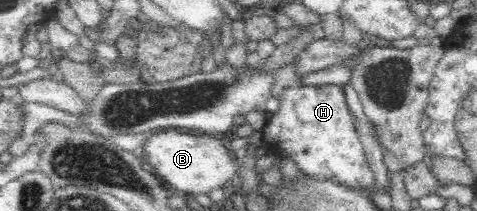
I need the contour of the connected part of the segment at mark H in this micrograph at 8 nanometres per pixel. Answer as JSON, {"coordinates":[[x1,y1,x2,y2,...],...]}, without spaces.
{"coordinates":[[299,85,285,90,279,99,278,109,271,114,261,129,265,151,278,154,281,158,290,156,297,163,300,172,307,176,331,179,359,190,374,186,373,171,369,169,362,139,358,135,358,120,350,111,343,85]]}

